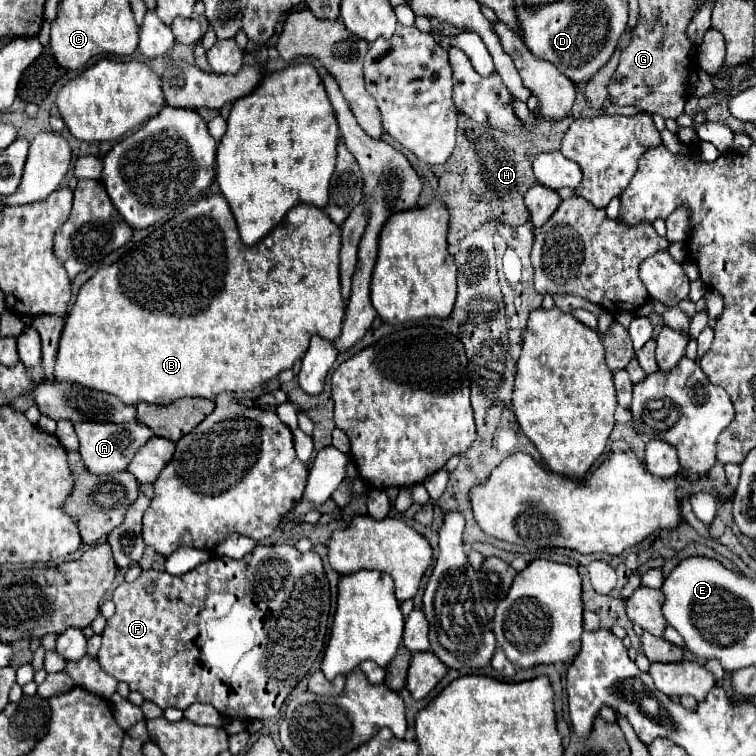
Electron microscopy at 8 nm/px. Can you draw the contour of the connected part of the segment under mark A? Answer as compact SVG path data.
M86 421L86 423L76 423L74 429L76 429L76 435L80 439L80 455L82 455L82 461L86 465L86 469L94 475L110 475L110 473L120 473L120 471L126 471L128 463L132 461L132 457L136 455L136 451L152 437L152 431L134 421L134 423L126 423L128 427L124 429L118 429L116 425L112 423L94 423L94 421Z

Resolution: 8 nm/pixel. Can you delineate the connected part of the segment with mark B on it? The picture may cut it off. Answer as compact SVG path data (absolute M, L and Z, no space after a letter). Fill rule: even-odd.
M204 195L196 203L192 203L182 213L174 215L170 221L154 229L146 239L142 239L134 249L130 249L116 263L102 267L96 271L92 279L88 279L78 297L66 315L66 325L58 343L54 377L58 381L82 385L86 389L96 389L104 393L116 395L126 405L138 405L140 401L154 405L170 405L182 397L202 397L214 399L218 393L246 393L254 387L274 379L280 371L292 369L296 361L300 361L308 349L310 337L320 335L328 341L334 341L342 331L344 307L340 297L340 247L342 247L342 229L336 225L324 209L316 205L296 205L288 211L284 221L274 227L258 245L244 245L236 227L236 219L232 215L230 205L222 195Z

